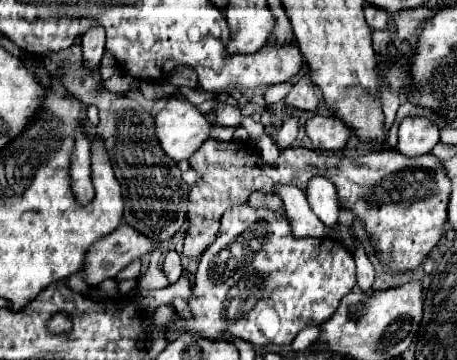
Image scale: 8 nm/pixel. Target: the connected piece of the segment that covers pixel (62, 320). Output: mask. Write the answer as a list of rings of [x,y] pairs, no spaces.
[[[59,312],[59,314],[53,314],[51,320],[47,322],[47,330],[51,334],[65,334],[71,330],[71,318],[67,312]]]

